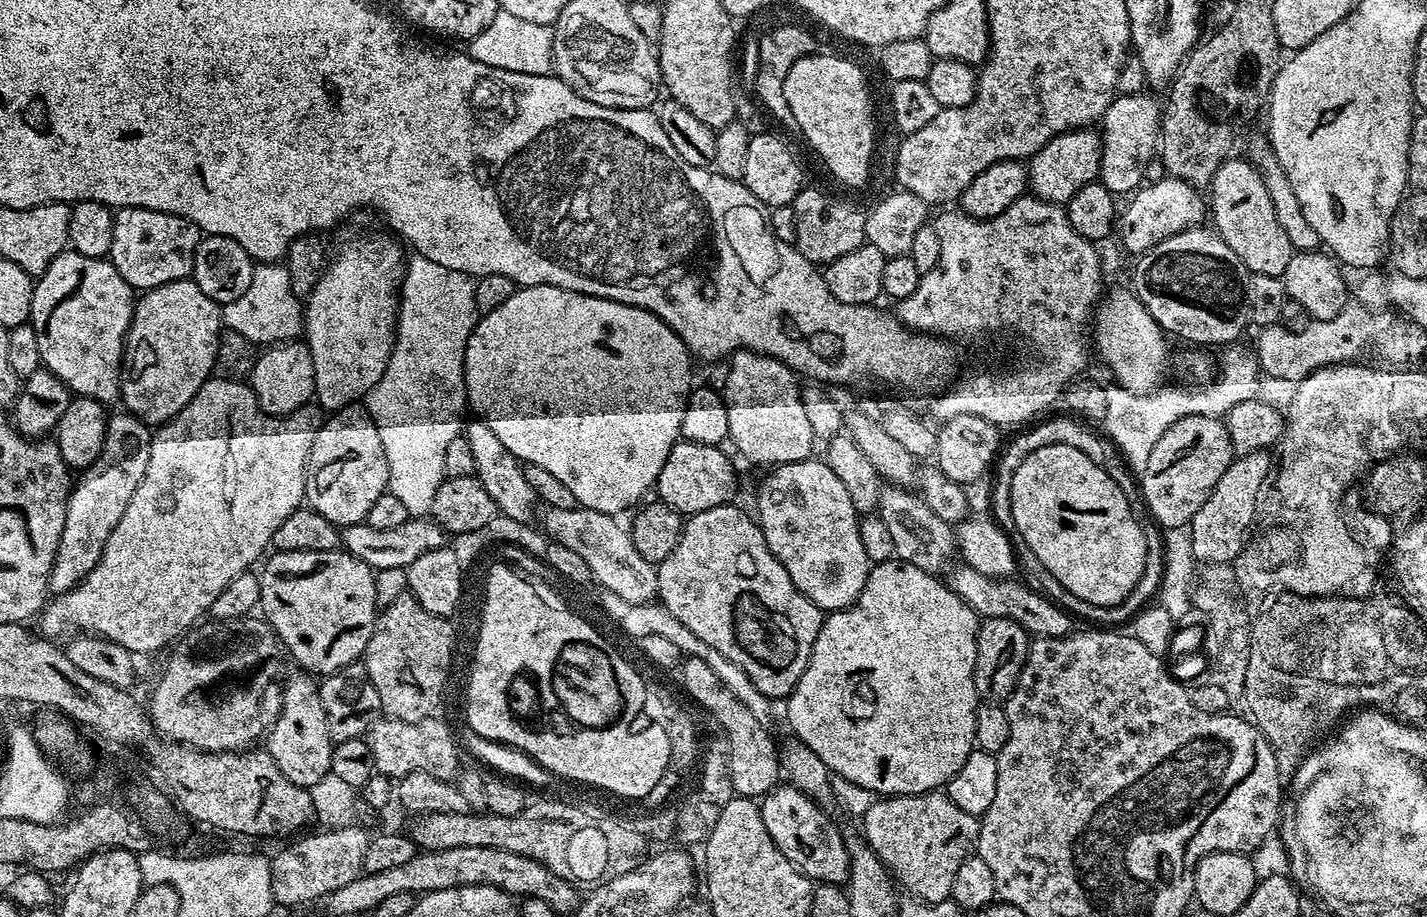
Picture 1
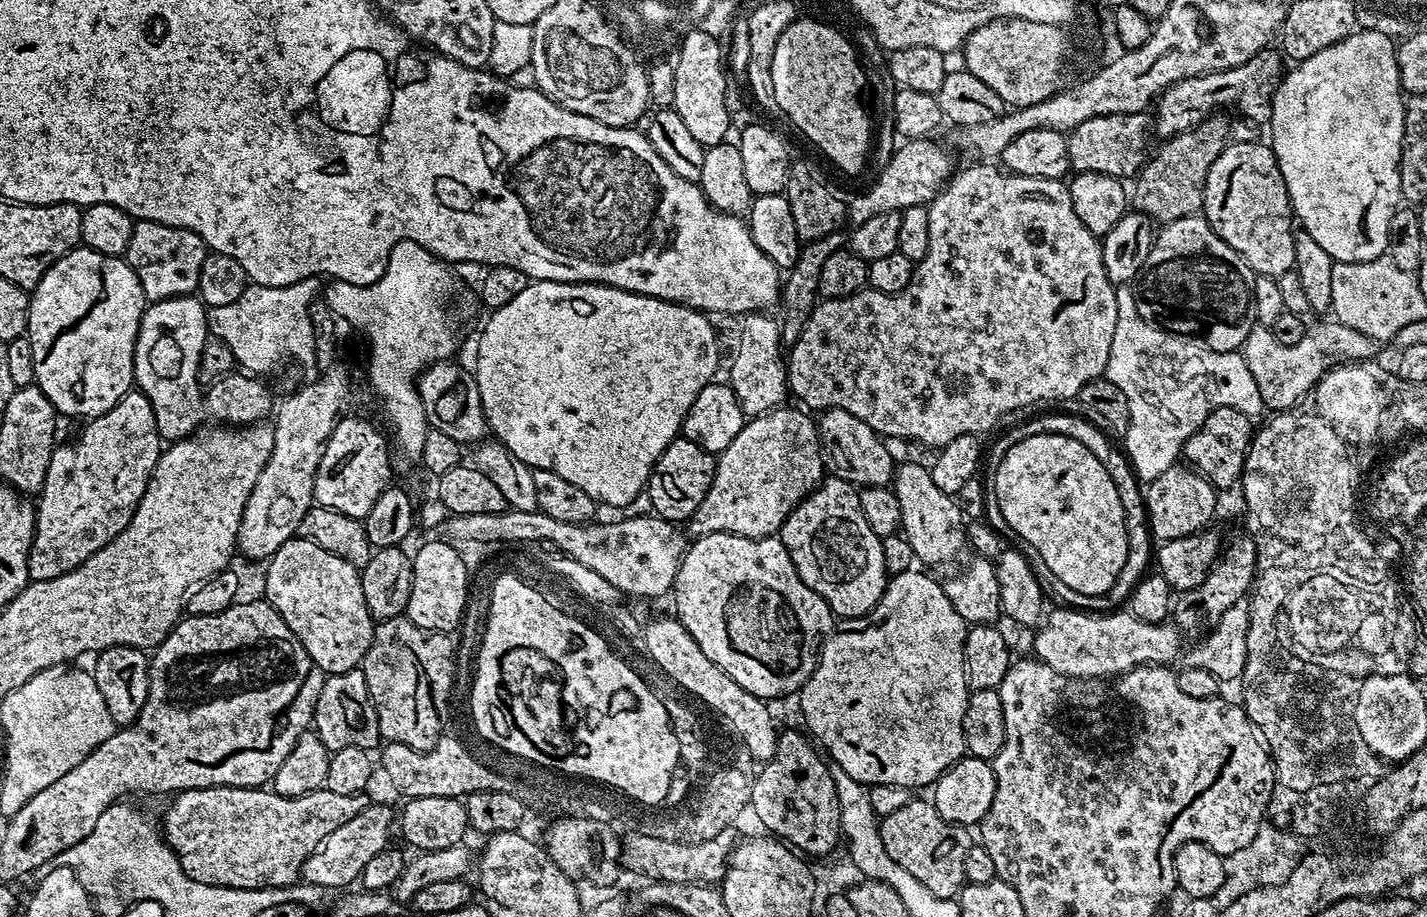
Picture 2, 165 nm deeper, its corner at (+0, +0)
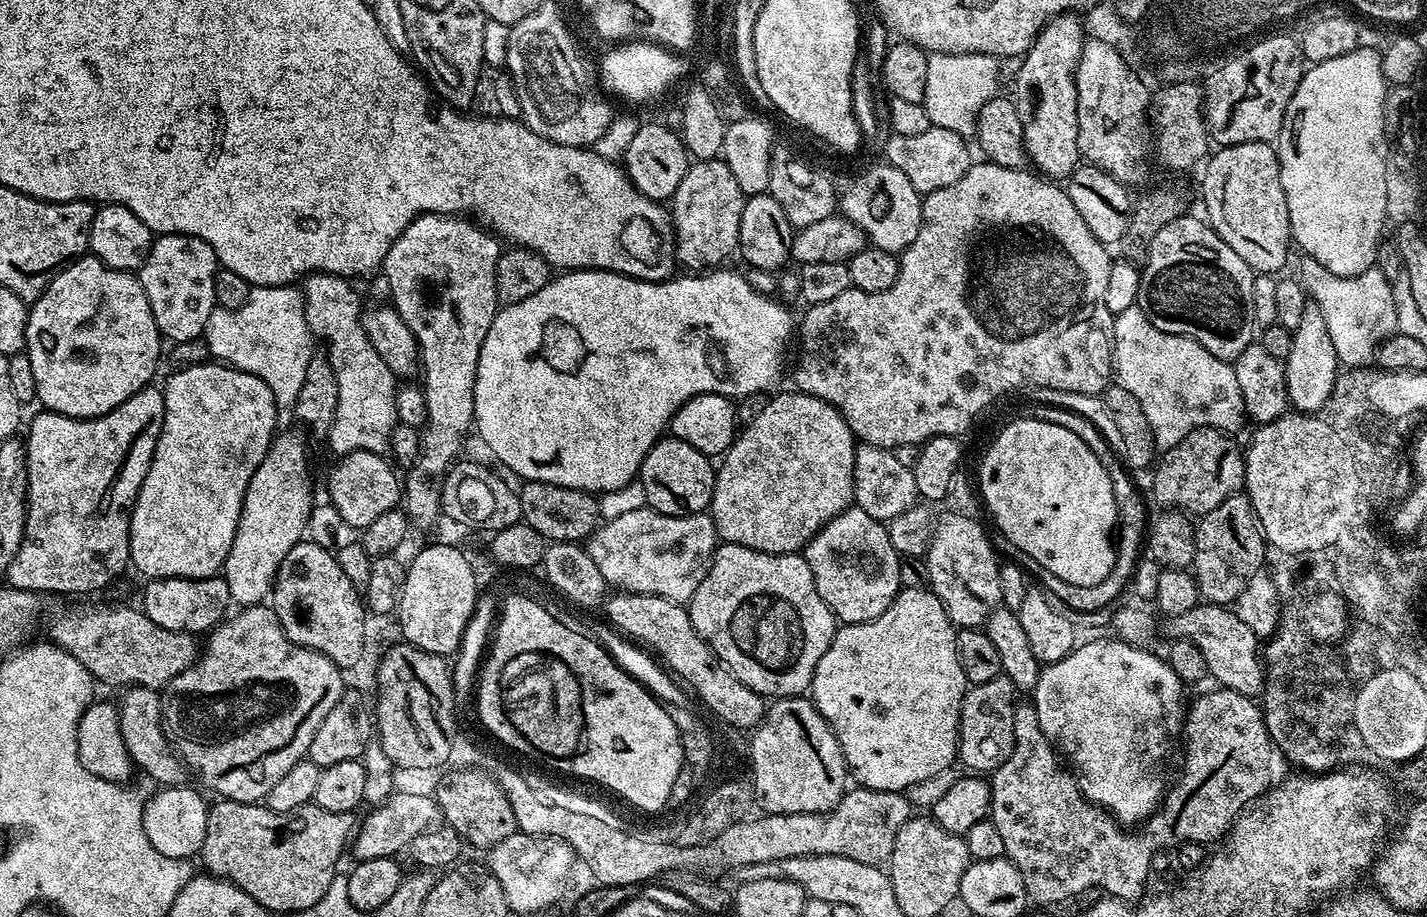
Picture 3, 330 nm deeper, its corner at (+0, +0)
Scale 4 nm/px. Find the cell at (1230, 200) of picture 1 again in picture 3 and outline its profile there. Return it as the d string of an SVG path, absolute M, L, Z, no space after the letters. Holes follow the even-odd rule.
M1246 142L1245 144L1229 144L1219 149L1216 157L1213 155L1207 161L1208 169L1204 172L1204 208L1208 211L1207 223L1219 234L1242 258L1256 274L1276 274L1279 268L1288 260L1288 244L1293 243L1292 227L1286 206L1286 194L1282 190L1280 177L1280 157L1272 144Z

